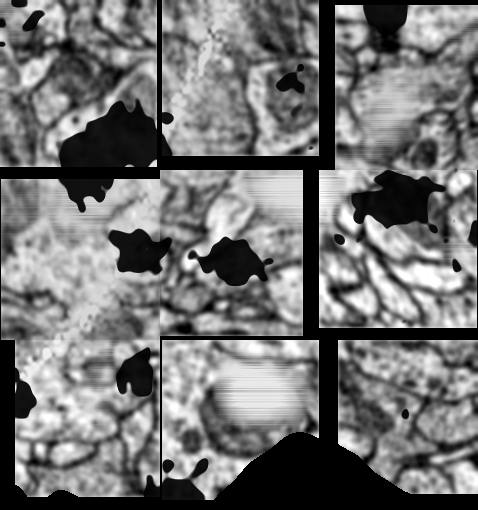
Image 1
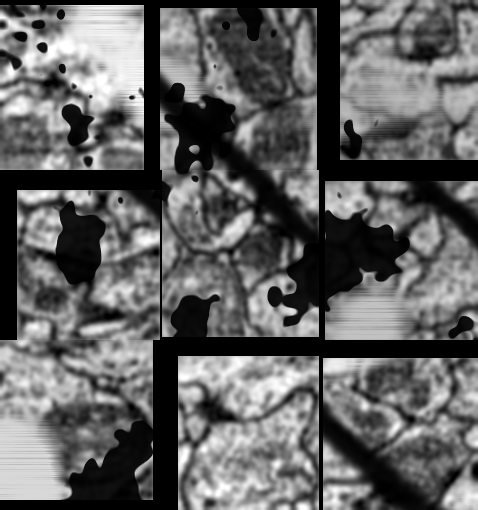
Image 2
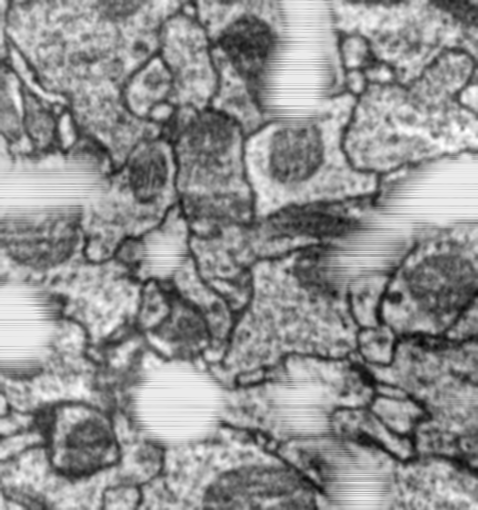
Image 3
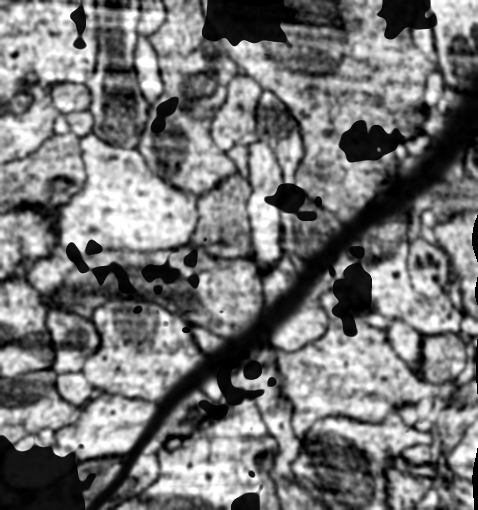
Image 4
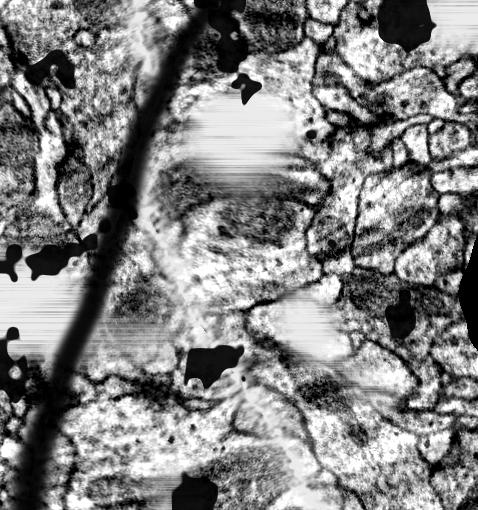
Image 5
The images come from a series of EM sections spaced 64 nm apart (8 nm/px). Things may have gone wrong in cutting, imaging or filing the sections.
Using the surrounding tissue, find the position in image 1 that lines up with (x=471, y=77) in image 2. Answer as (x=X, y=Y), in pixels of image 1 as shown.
(x=137, y=403)

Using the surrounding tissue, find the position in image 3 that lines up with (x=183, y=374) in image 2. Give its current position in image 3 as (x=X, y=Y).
(x=341, y=30)

